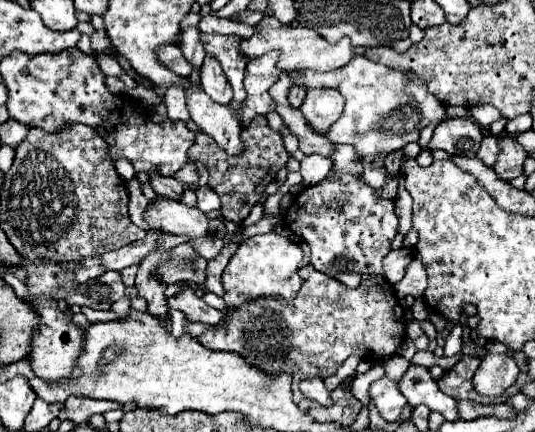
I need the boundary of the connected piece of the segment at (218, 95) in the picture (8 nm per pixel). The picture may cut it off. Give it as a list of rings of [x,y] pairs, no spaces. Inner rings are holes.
[[[205,55],[205,61],[201,65],[201,71],[199,71],[199,77],[201,77],[201,87],[203,91],[209,93],[209,97],[221,105],[227,105],[231,101],[231,89],[229,89],[229,83],[221,71],[221,65],[219,61],[213,57],[213,55]]]

